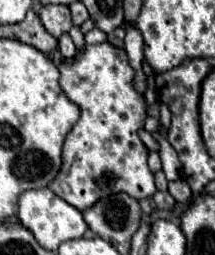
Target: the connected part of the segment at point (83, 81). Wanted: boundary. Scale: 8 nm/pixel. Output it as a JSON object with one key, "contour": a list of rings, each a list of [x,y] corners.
{"contour":[[[117,28],[107,36],[111,44],[85,44],[71,64],[59,64],[61,88],[81,108],[81,118],[65,138],[63,168],[49,188],[81,212],[111,194],[127,192],[131,198],[143,200],[157,190],[147,166],[149,150],[139,138],[147,118],[147,100],[135,90],[135,70],[129,66],[125,50],[117,48],[123,46],[123,36],[125,30]]]}

